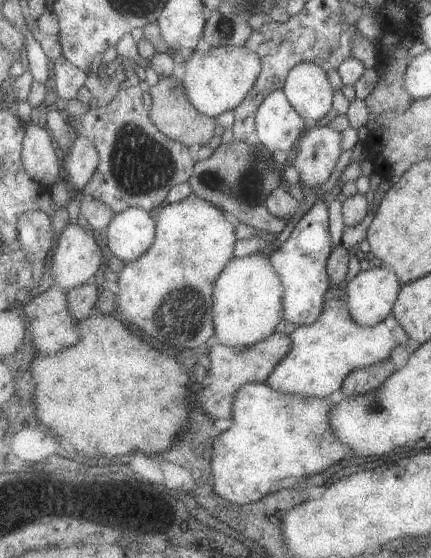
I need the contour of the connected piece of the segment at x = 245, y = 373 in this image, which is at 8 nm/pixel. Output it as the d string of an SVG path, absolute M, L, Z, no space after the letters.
M273 333L264 341L246 347L232 347L214 341L209 353L210 370L207 386L197 387L197 398L201 408L212 420L217 418L234 418L234 402L236 394L245 385L253 383L267 383L268 378L278 367L278 364L291 352L293 339L291 335Z

